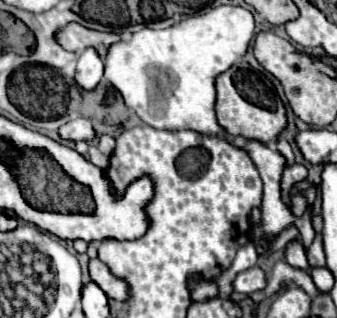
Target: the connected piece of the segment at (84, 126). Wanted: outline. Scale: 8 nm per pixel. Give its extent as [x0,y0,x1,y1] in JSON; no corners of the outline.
[59,117,95,141]

